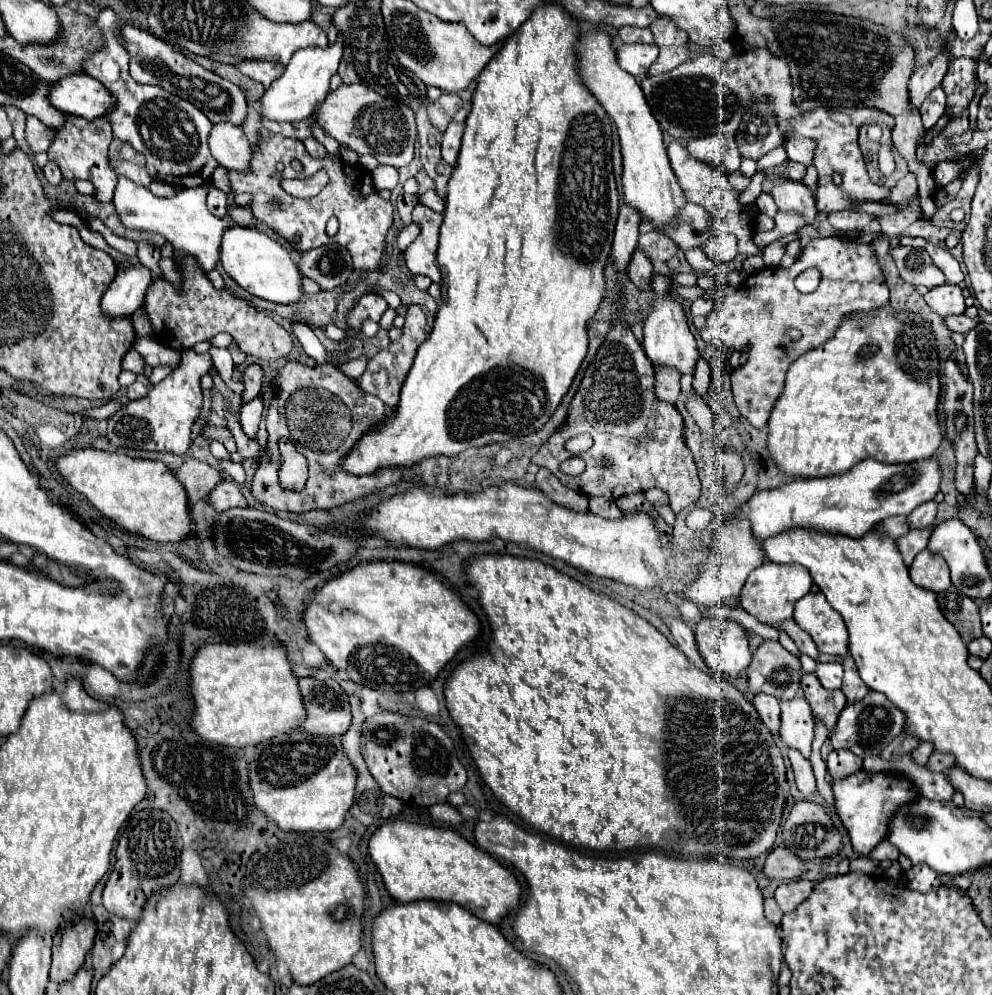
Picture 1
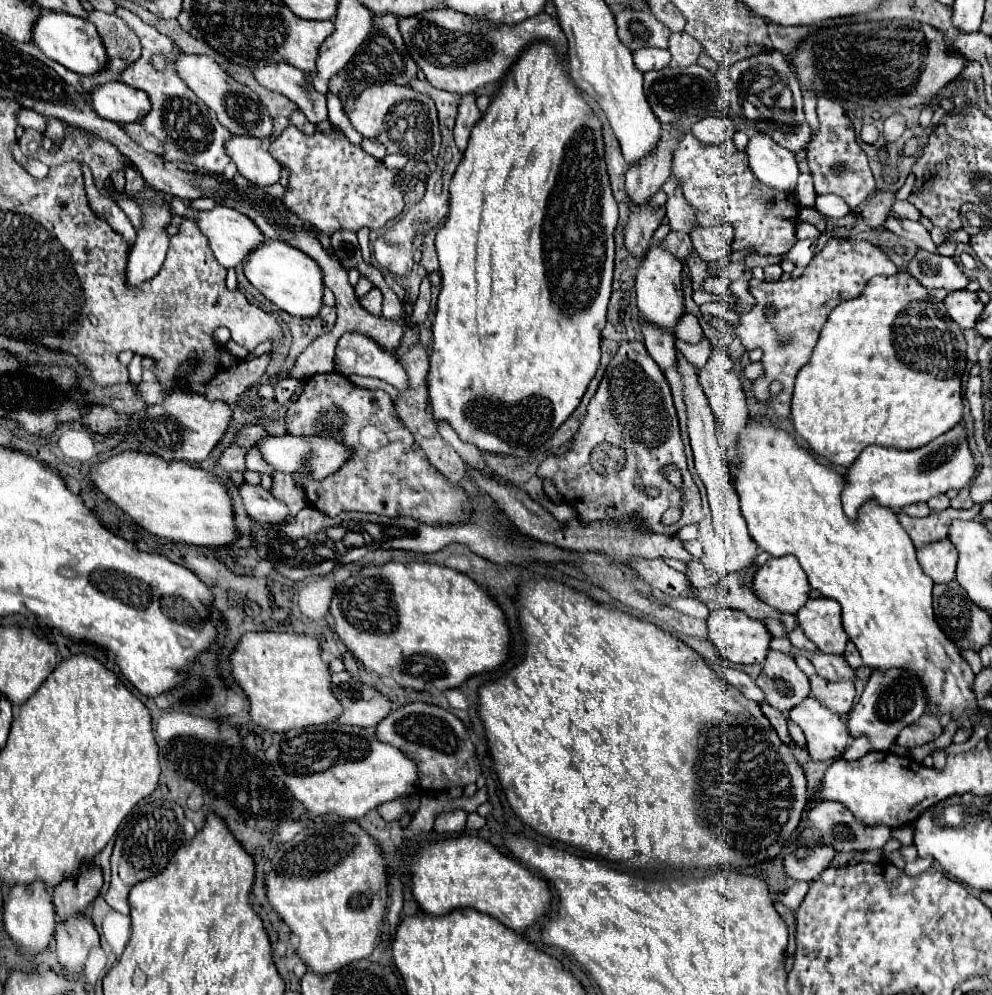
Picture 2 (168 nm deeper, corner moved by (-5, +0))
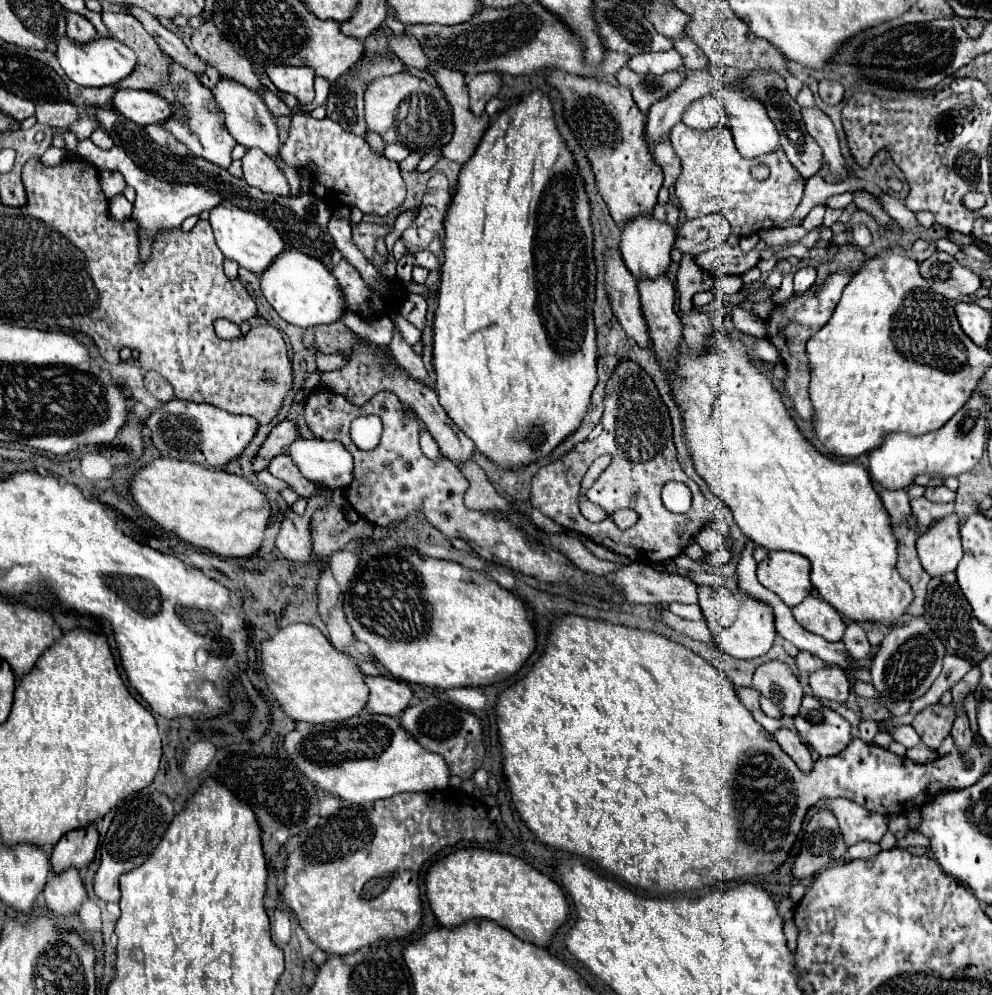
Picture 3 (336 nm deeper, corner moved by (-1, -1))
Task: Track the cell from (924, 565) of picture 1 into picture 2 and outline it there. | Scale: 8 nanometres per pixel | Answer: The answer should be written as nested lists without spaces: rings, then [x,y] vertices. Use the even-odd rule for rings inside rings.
[[[940,539],[918,551],[918,563],[934,583],[948,583],[954,579],[956,559],[958,553],[948,539]]]

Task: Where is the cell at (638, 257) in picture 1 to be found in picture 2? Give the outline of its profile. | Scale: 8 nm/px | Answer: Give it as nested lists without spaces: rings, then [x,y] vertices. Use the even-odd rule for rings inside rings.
[[[648,205],[630,211],[630,221],[628,221],[628,227],[626,227],[624,243],[626,243],[626,249],[638,261],[642,261],[644,253],[648,253],[648,249],[652,245],[652,235],[660,227],[662,217],[664,217],[664,209],[654,211]]]

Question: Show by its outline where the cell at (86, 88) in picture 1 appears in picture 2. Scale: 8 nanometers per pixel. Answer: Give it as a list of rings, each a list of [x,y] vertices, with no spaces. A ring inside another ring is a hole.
[[[110,81],[94,87],[88,93],[88,103],[100,117],[120,125],[140,121],[140,117],[150,111],[148,95],[124,85],[122,81]]]

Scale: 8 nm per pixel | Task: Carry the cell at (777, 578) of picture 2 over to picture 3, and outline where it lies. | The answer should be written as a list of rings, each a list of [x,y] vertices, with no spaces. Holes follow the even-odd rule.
[[[768,552],[758,564],[758,580],[790,608],[798,606],[812,592],[808,560],[792,552]]]

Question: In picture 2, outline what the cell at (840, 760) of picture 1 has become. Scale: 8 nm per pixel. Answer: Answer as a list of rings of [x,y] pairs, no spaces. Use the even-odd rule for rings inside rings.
[[[858,739],[858,741],[852,741],[850,745],[848,745],[848,749],[844,751],[844,759],[846,761],[856,761],[856,759],[860,759],[860,757],[864,757],[868,753],[868,743],[862,739]]]

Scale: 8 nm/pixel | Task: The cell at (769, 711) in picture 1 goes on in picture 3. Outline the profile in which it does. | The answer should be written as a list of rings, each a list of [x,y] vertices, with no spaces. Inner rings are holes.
[[[782,728],[774,734],[776,742],[780,744],[780,748],[796,762],[796,766],[802,770],[802,772],[810,772],[814,768],[814,760],[812,760],[812,754],[808,750],[808,746],[800,740],[800,736],[788,728]]]

